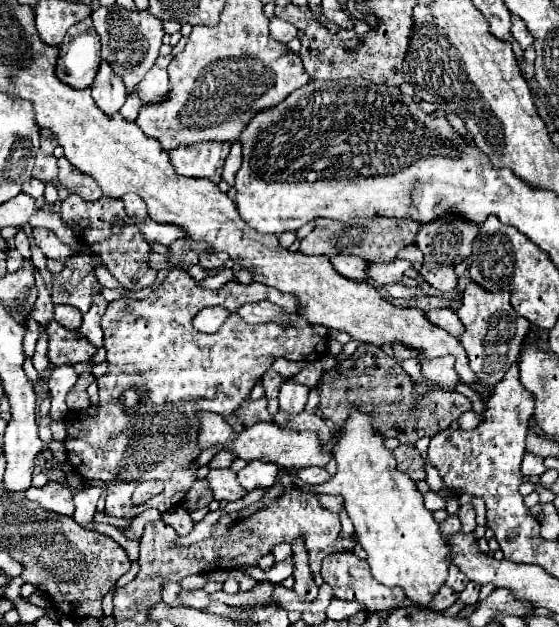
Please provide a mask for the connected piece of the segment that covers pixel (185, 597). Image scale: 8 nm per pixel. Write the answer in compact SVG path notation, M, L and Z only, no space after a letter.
M196 589L196 591L180 591L180 601L186 607L208 609L208 605L212 603L212 597L204 589Z

